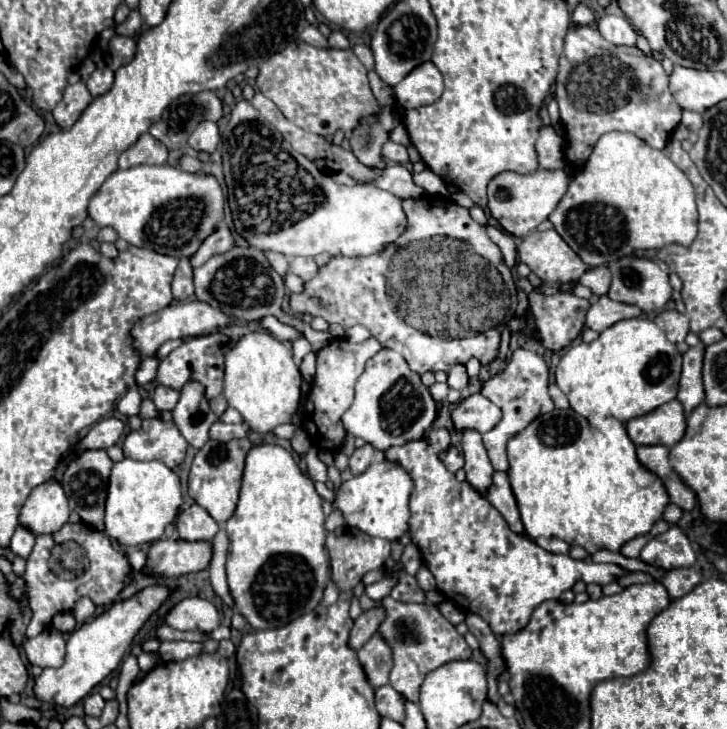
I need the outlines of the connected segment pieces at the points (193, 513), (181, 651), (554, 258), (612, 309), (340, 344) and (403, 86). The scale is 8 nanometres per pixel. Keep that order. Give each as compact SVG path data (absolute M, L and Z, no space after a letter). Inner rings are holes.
M197 503L181 511L175 525L183 541L211 541L219 531L219 525L215 523L215 519Z
M161 641L159 655L161 661L183 661L195 657L203 651L203 643L188 641Z
M555 229L529 233L517 247L517 255L541 281L553 285L579 281L587 269Z
M603 295L597 303L591 305L589 313L587 313L587 321L585 325L593 331L605 331L607 327L611 327L613 323L621 321L621 319L633 319L639 317L643 311L637 305L625 305L625 303L617 303L611 301L607 295Z
M369 337L363 343L351 343L347 339L333 339L327 347L317 351L317 375L307 399L307 415L303 429L309 433L311 441L319 449L339 449L345 439L345 429L341 427L341 415L353 403L353 387L357 377L363 373L365 361L371 359L381 349L375 337Z
M427 61L413 69L399 85L395 85L395 99L403 111L435 103L443 93L443 77L439 69Z

